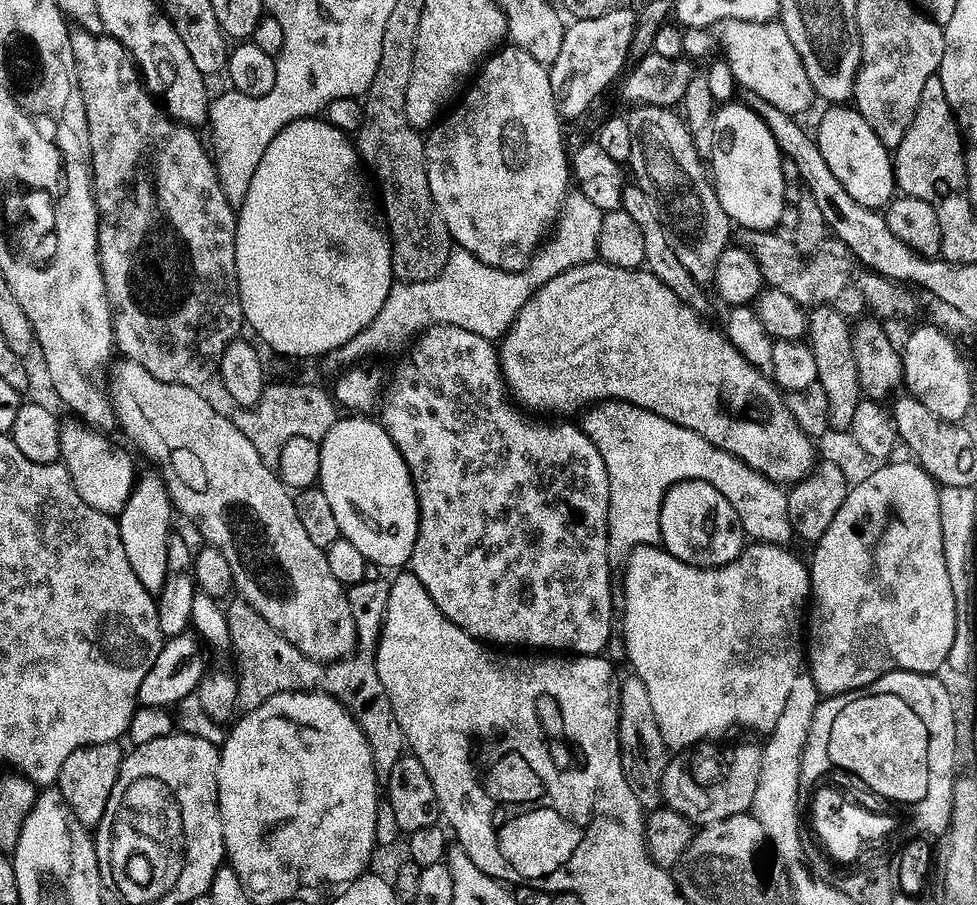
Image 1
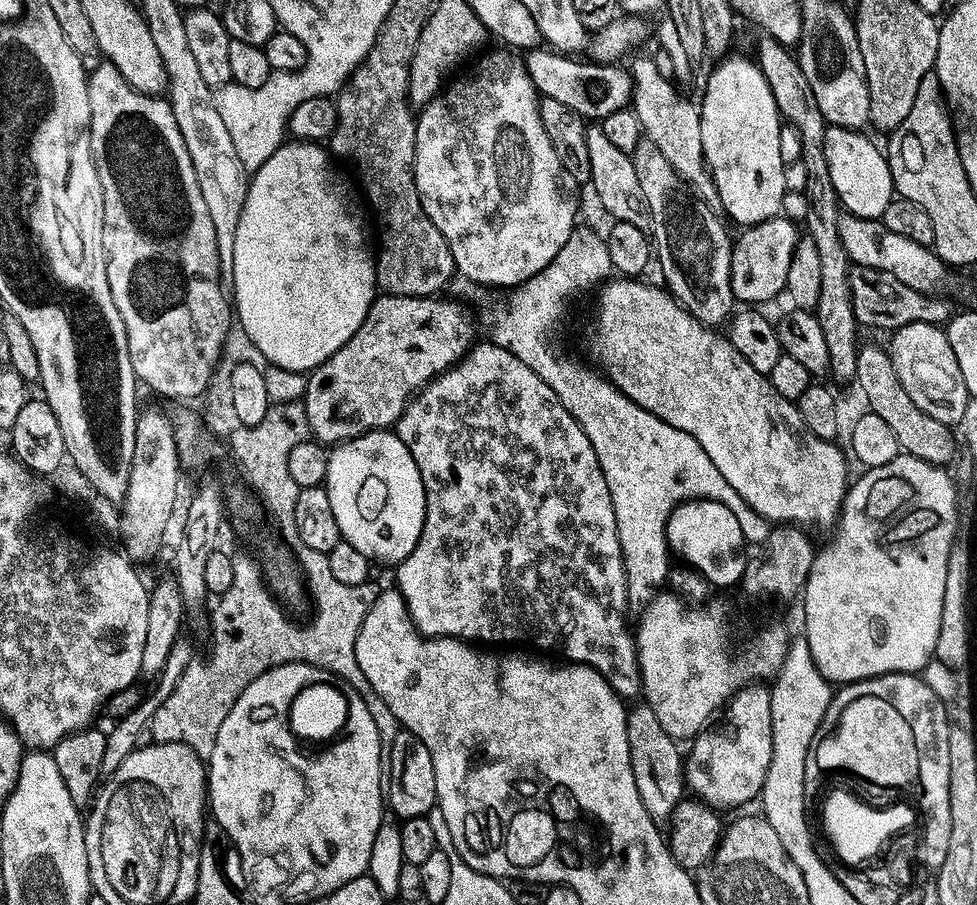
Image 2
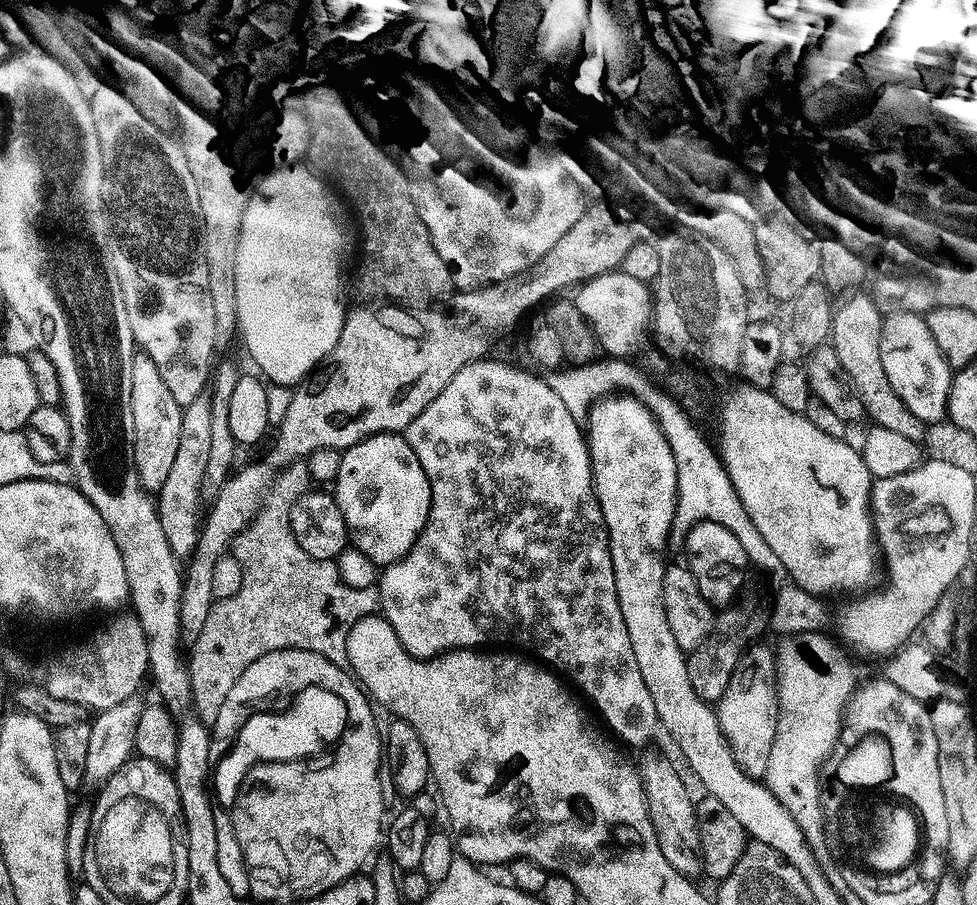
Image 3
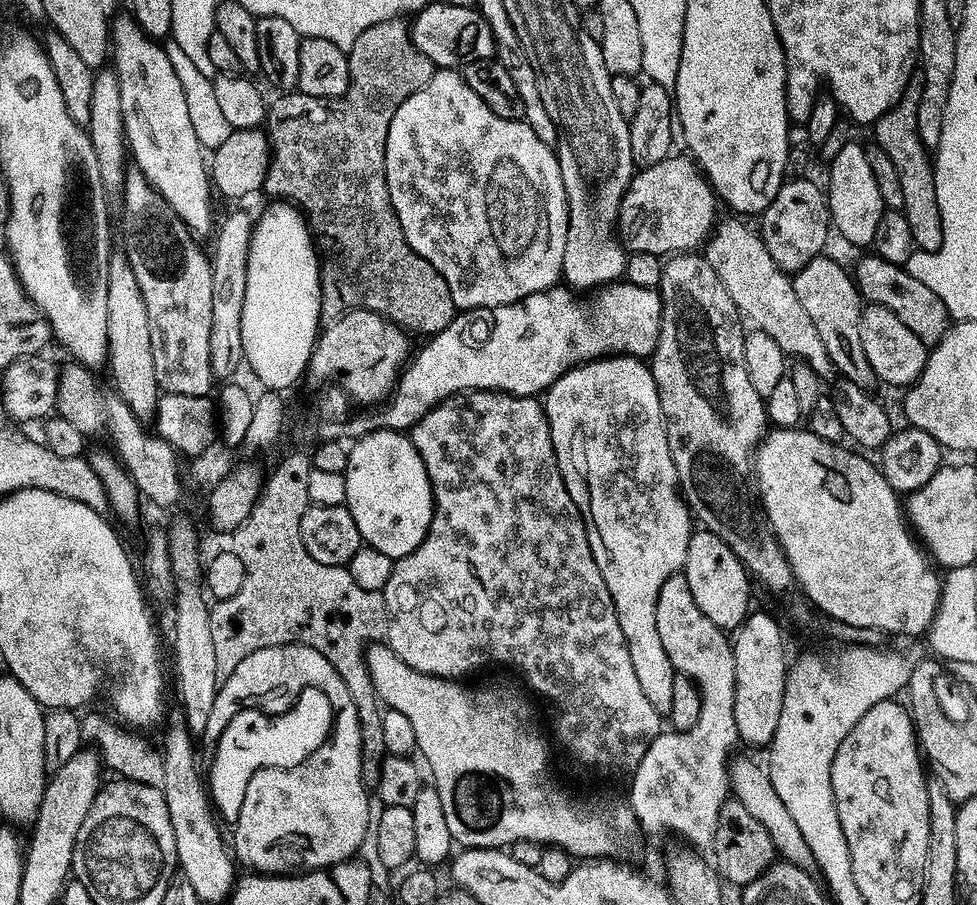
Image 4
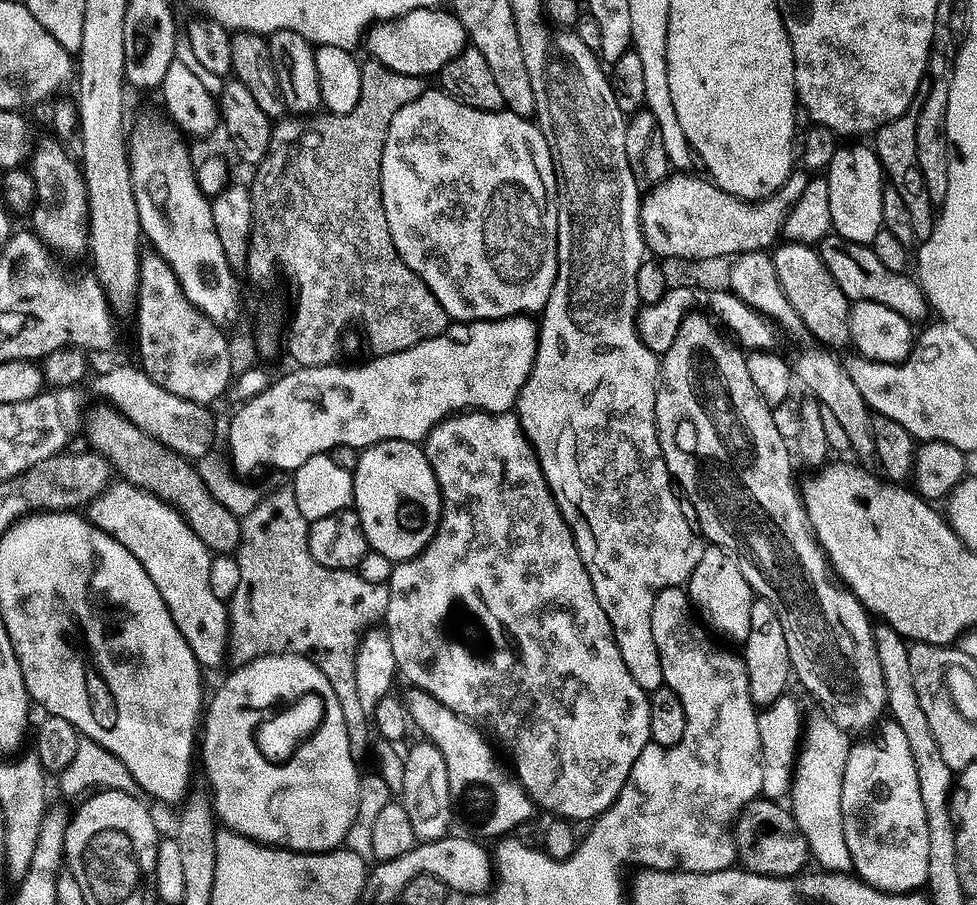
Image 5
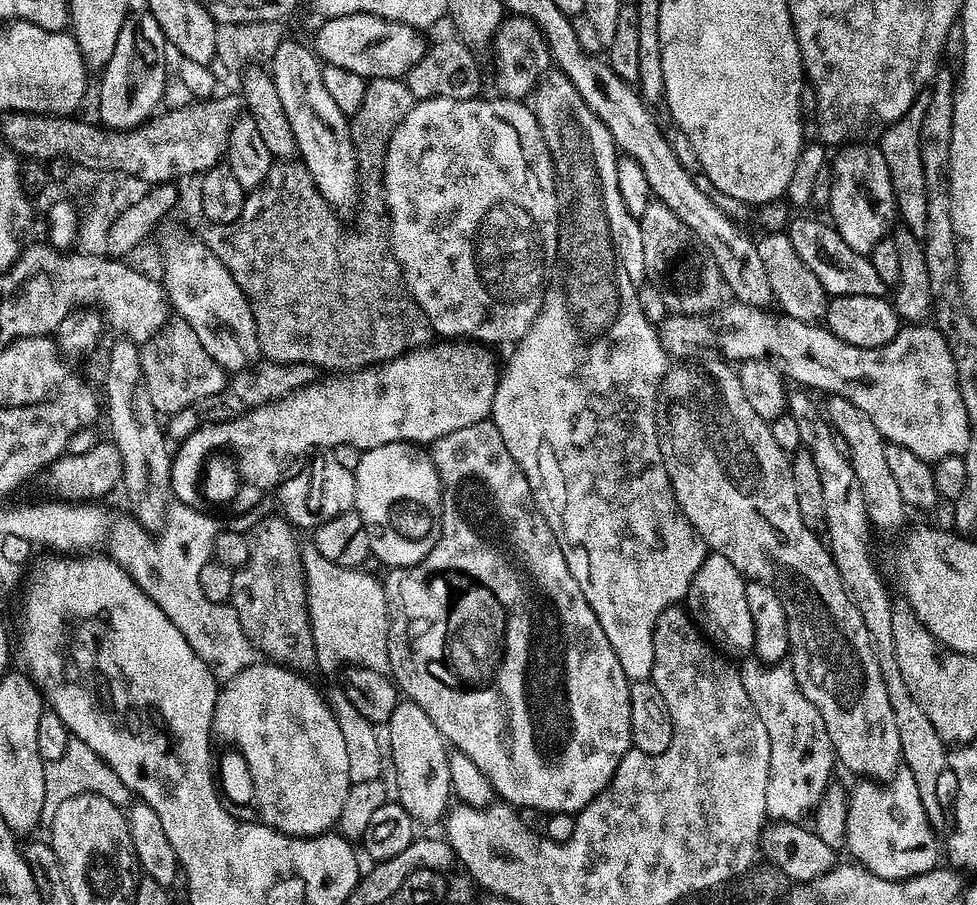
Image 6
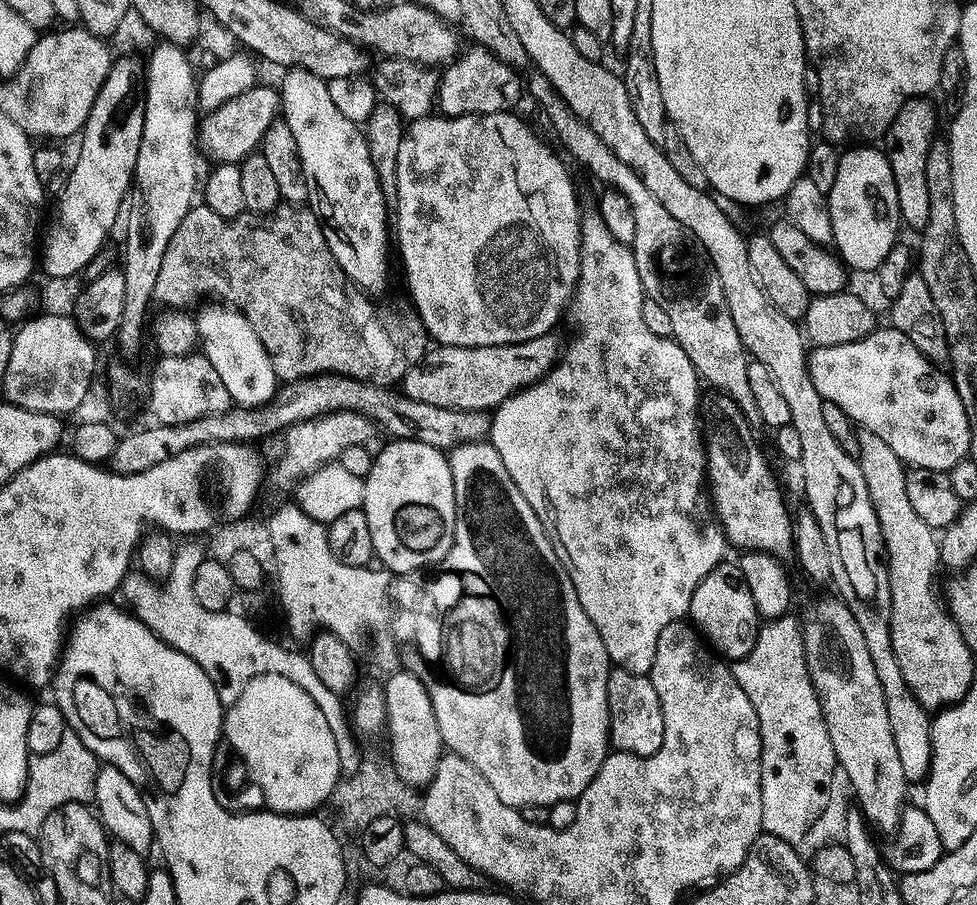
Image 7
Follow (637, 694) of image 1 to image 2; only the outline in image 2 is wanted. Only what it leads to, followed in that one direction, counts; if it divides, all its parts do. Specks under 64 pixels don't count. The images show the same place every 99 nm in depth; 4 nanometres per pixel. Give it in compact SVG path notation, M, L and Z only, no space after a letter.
M637 703L628 713L628 737L630 738L630 762L632 763L632 769L634 770L634 782L638 782L638 794L642 798L642 806L646 806L646 814L650 814L650 818L657 822L671 821L672 815L675 814L676 808L685 799L684 792L686 793L686 776L685 776L685 761L682 759L682 752L680 756L681 745L677 741L670 738L670 734L666 734L666 730L662 730L662 722L658 722L658 718L654 715L654 710L649 708L647 703Z

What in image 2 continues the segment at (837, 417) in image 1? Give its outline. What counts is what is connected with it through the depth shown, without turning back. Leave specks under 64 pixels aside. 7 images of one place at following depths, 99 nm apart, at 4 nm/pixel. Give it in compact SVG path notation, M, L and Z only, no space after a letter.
M763 33L761 37L757 57L760 69L778 102L781 117L798 130L802 142L802 169L808 175L806 193L811 200L806 234L818 246L818 255L822 258L822 294L818 298L815 316L821 323L830 352L831 379L841 380L842 385L848 386L858 374L862 327L855 318L855 307L852 304L851 272L854 265L846 254L846 246L842 246L842 205L834 190L834 182L830 182L830 166L826 166L826 134L830 125L822 118L822 110L818 110L818 98L814 98L814 90L810 90L806 74L802 74L799 59L793 53L791 56L787 45L768 33Z

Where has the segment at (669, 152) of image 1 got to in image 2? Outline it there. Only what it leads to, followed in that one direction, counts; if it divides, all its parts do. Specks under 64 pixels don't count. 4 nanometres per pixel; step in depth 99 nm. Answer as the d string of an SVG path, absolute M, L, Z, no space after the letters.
M644 138L640 142L634 159L638 182L642 182L642 194L646 194L648 212L652 215L650 232L667 291L708 328L716 330L721 327L719 324L727 325L738 301L732 289L734 240L724 229L725 221L720 221L709 205L689 191L674 166L666 162L666 154L662 154L651 140Z

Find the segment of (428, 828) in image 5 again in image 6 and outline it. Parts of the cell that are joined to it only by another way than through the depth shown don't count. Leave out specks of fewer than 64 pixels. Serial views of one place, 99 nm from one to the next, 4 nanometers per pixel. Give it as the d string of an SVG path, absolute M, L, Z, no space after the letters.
M402 702L394 710L394 718L386 725L392 731L390 764L396 767L396 788L400 791L398 803L416 819L417 825L436 824L445 819L454 800L450 778L450 745L438 726L422 710L422 706Z

